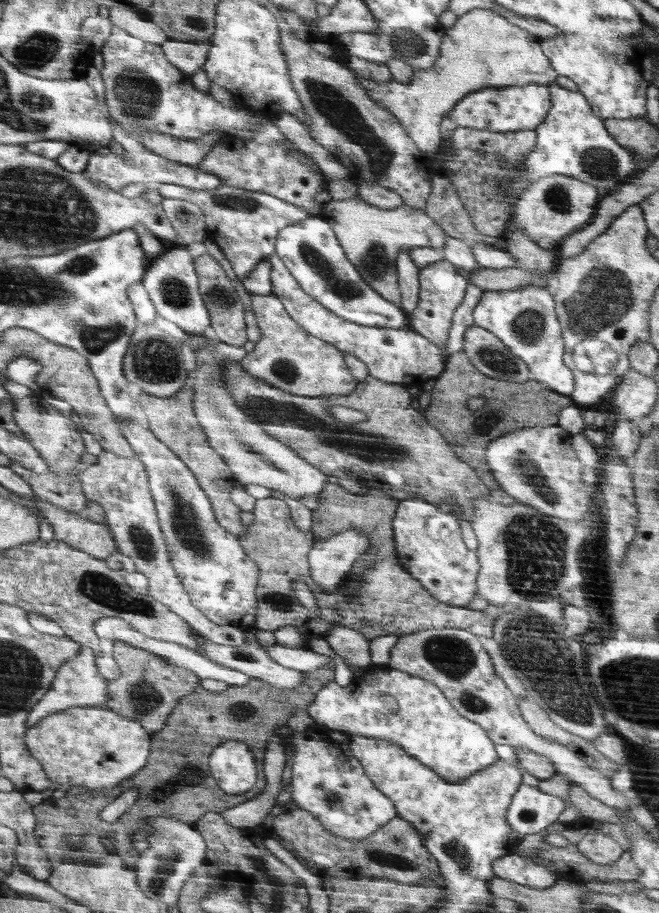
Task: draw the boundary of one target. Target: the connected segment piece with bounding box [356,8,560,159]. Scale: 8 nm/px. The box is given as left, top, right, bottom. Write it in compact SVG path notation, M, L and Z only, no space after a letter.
M475 8L459 16L454 26L446 28L440 58L430 68L413 69L409 83L401 83L394 78L385 83L379 83L367 79L362 74L356 74L356 80L359 81L362 88L365 88L367 95L376 104L383 104L383 107L387 108L387 111L391 112L396 120L399 120L399 123L406 128L408 136L415 141L421 152L431 159L443 146L443 116L467 94L486 87L524 86L532 83L549 85L554 83L559 75L551 65L550 58L543 53L540 37L508 22L502 15L496 14L493 10Z

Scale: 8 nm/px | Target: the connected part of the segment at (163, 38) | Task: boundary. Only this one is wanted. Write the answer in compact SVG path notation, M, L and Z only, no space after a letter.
M122 5L110 8L110 17L115 25L148 43L163 46L171 40L169 34L159 24L150 20L145 14L132 10L131 6Z

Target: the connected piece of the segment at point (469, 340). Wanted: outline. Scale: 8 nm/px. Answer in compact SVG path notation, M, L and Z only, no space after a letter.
M475 324L468 327L464 335L463 351L470 357L475 368L486 376L508 382L531 380L526 361L516 356L488 329Z

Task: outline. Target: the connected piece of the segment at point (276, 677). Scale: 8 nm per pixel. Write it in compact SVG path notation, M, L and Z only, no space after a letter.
M246 631L245 639L247 642L242 646L228 646L218 644L218 642L209 639L207 641L201 633L197 634L197 640L203 644L203 650L207 652L207 656L214 662L240 670L244 672L246 676L266 681L268 684L271 684L276 688L296 688L303 683L304 673L298 670L293 670L292 668L284 668L284 666L278 664L275 660L272 660L260 643L258 643L254 633Z

